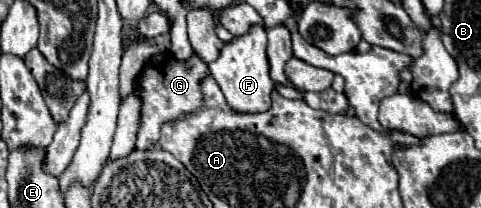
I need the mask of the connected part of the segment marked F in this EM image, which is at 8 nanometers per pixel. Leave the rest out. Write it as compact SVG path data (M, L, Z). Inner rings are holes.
M253 26L249 34L227 42L219 58L209 62L211 76L225 94L227 104L239 114L257 114L257 112L267 112L271 108L271 90L275 84L269 78L269 62L265 46L267 46L265 28Z

